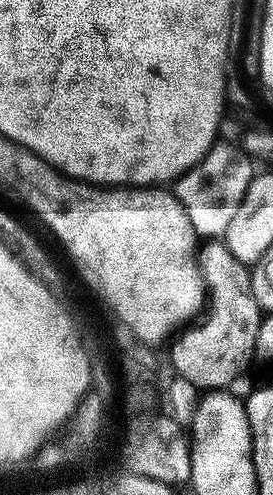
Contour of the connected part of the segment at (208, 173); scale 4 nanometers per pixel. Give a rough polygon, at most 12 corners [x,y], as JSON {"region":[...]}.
{"region":[[215,144],[173,183],[195,235],[225,235],[255,163]]}

